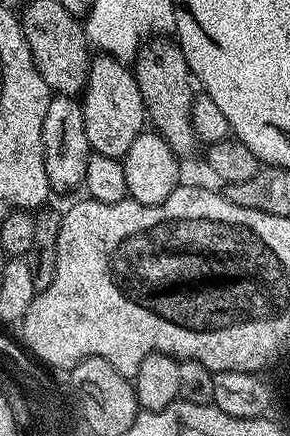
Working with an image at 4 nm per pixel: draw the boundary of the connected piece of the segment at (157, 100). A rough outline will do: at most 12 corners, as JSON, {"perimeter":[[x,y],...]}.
{"perimeter":[[147,41],[132,69],[153,129],[179,159],[200,146],[196,82],[177,41]]}

